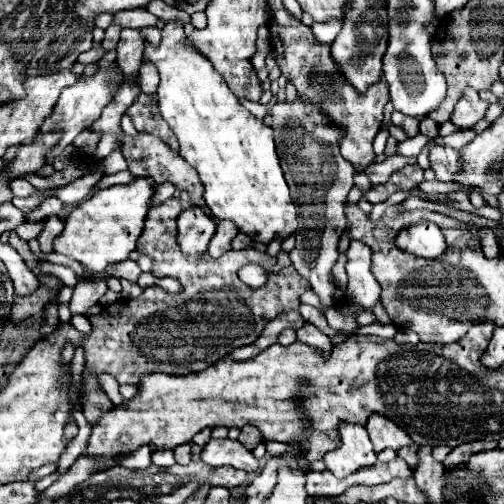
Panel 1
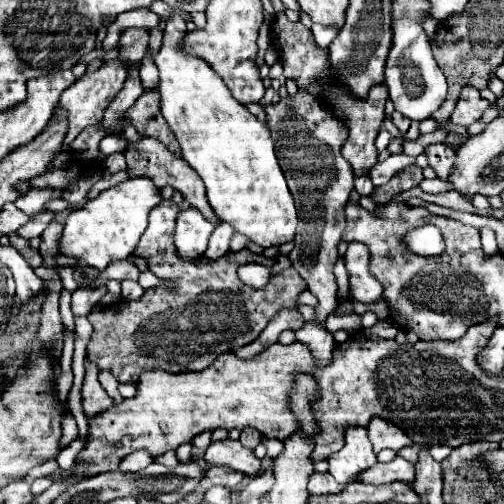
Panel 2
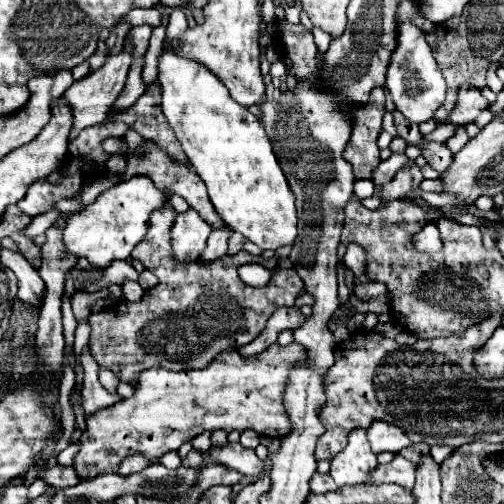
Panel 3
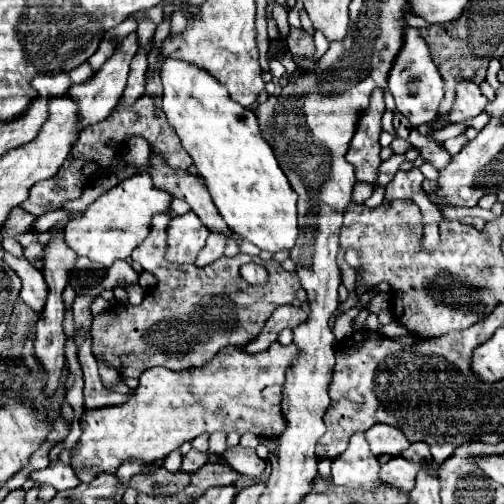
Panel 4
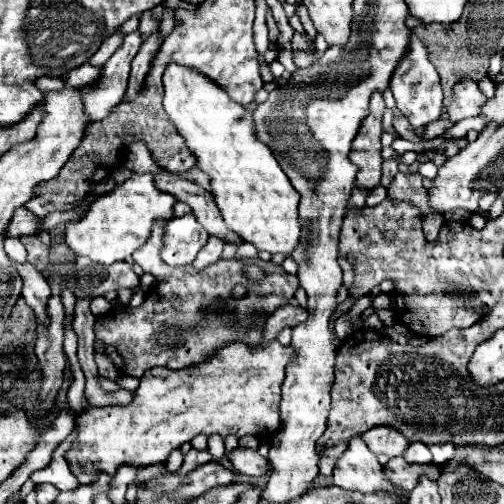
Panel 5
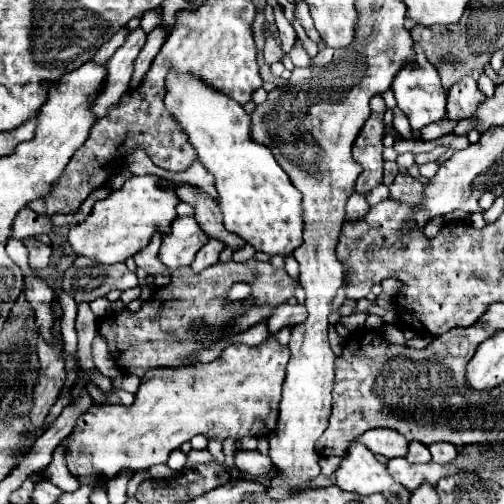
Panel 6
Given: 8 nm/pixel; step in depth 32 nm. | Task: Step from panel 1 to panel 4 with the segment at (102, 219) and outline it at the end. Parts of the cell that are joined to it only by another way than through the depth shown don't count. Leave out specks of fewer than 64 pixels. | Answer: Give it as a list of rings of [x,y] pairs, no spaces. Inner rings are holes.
[[[146,172],[134,174],[132,178],[104,192],[94,204],[88,206],[84,214],[70,218],[64,228],[64,240],[78,256],[88,256],[92,262],[102,266],[108,266],[116,260],[126,260],[130,258],[132,250],[148,236],[152,216],[170,212],[170,202],[172,196],[154,188],[152,178]]]

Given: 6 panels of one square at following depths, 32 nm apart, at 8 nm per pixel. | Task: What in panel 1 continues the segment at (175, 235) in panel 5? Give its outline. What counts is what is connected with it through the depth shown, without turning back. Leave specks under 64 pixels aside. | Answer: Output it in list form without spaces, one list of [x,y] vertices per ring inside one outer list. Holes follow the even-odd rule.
[[[190,206],[178,216],[178,244],[182,254],[198,256],[206,252],[212,234],[216,232],[216,222],[208,218],[202,208]]]

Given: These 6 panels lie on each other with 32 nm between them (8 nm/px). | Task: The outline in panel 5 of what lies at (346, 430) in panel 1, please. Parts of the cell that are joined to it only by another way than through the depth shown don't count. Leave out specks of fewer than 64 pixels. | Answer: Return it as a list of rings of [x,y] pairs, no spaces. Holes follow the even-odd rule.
[[[354,436],[348,444],[348,450],[340,456],[334,468],[334,484],[344,490],[358,490],[362,494],[378,490],[392,492],[392,496],[400,496],[400,500],[406,502],[406,492],[402,488],[396,488],[384,476],[384,466],[360,436]]]

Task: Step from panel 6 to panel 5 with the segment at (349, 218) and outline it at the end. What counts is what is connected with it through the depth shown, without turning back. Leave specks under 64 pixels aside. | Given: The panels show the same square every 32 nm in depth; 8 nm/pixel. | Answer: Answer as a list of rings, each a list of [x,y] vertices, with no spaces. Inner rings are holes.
[[[356,188],[356,190],[352,192],[350,200],[348,200],[348,212],[366,208],[366,196],[368,196],[368,192],[364,192],[364,190],[358,190],[358,188]]]

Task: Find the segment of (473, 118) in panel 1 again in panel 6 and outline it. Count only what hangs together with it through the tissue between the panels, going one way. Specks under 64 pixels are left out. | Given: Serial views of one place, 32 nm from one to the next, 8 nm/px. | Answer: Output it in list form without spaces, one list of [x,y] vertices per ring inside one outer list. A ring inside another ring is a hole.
[[[464,78],[456,84],[452,84],[448,92],[448,118],[462,120],[470,118],[480,102],[484,102],[486,96],[478,90],[476,80]]]

